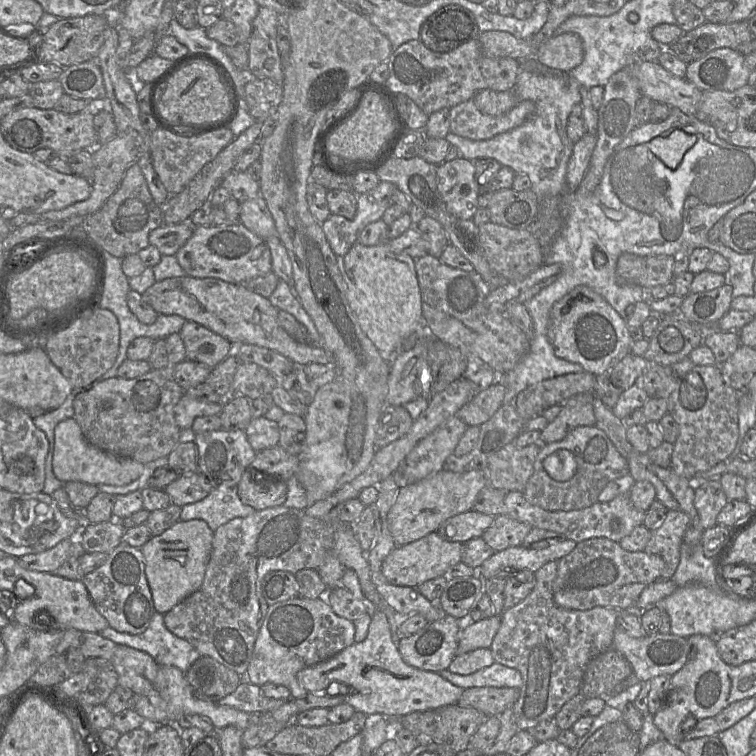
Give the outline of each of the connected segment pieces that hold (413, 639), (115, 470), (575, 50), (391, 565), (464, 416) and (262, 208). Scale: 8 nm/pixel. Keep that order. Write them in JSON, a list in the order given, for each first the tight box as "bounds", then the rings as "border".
[{"bounds":[397,615,463,673],"border":[[[451,615],[428,622],[410,636],[403,636],[397,646],[403,660],[418,669],[439,673],[449,669],[457,655],[463,622]]]},{"bounds":[52,418,144,486],"border":[[[74,418],[65,419],[55,427],[52,470],[63,484],[76,481],[92,485],[125,486],[138,479],[143,469],[144,464],[140,462],[113,455],[90,444]]]},{"bounds":[535,32,584,72],"border":[[[571,32],[554,34],[538,49],[535,60],[552,72],[570,72],[583,61],[584,46],[581,38]]]},{"bounds":[382,532,464,587],"border":[[[438,532],[406,545],[397,546],[382,562],[382,573],[390,584],[417,587],[420,584],[443,576],[447,570],[462,559],[464,543],[447,541]]]},{"bounds":[456,383,506,426],"border":[[[497,383],[481,389],[456,415],[468,426],[480,426],[504,404],[506,387]]]},{"bounds":[239,196,277,240],"border":[[[261,196],[240,202],[239,222],[263,240],[277,236],[273,217]]]}]

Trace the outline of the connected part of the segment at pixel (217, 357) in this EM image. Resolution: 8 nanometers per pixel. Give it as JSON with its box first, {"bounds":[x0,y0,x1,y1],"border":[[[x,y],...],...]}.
{"bounds":[179,321,232,368],"border":[[[185,321],[179,333],[190,361],[213,368],[232,354],[232,344],[227,339],[194,321]]]}

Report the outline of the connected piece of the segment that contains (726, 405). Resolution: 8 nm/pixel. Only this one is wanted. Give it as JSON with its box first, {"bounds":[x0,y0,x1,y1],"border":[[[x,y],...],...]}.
{"bounds":[667,365,739,479],"border":[[[695,365],[684,376],[676,377],[676,387],[667,403],[668,414],[679,426],[679,436],[673,444],[672,471],[693,479],[696,473],[730,459],[739,438],[739,393],[725,383],[720,366]]]}

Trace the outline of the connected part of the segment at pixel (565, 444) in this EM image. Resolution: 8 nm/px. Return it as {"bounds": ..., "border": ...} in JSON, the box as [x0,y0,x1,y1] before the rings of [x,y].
{"bounds":[523,426,629,511],"border":[[[579,426],[562,440],[541,445],[523,493],[528,502],[548,511],[580,510],[598,502],[599,494],[609,482],[626,475],[629,475],[628,462],[607,434],[596,426]]]}

